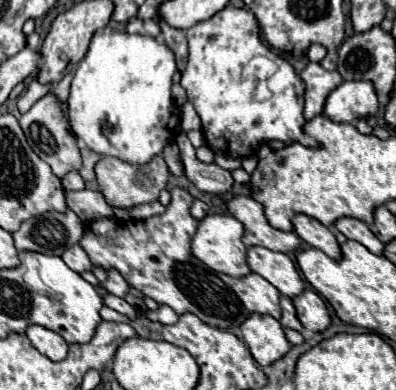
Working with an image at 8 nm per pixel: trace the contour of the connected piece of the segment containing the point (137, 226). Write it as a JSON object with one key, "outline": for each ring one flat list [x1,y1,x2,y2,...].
{"outline":[[174,188,170,194,172,202,166,206,166,212,158,216,128,222,116,218,92,220,78,242,90,262,104,270,116,268,124,280,144,296,170,306,176,314,190,312,204,324,220,330,240,326,254,312,270,314,278,320,282,314,280,292,260,274,252,272,244,278,232,278,196,260,190,250,190,242,198,226,198,220,190,214,194,198,182,188]]}

